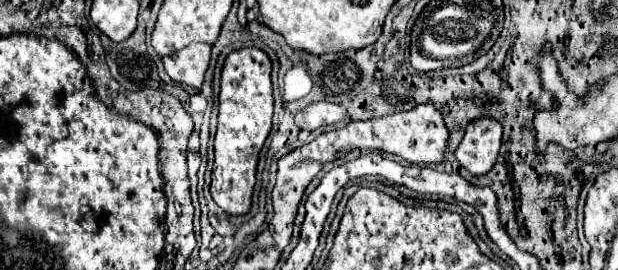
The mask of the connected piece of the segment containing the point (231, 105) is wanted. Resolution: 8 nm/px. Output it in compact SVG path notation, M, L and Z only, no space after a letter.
M248 47L232 51L222 69L220 115L214 139L214 169L210 193L218 207L228 215L246 215L252 207L252 193L256 185L258 157L264 141L272 129L272 83L270 59L264 51Z

